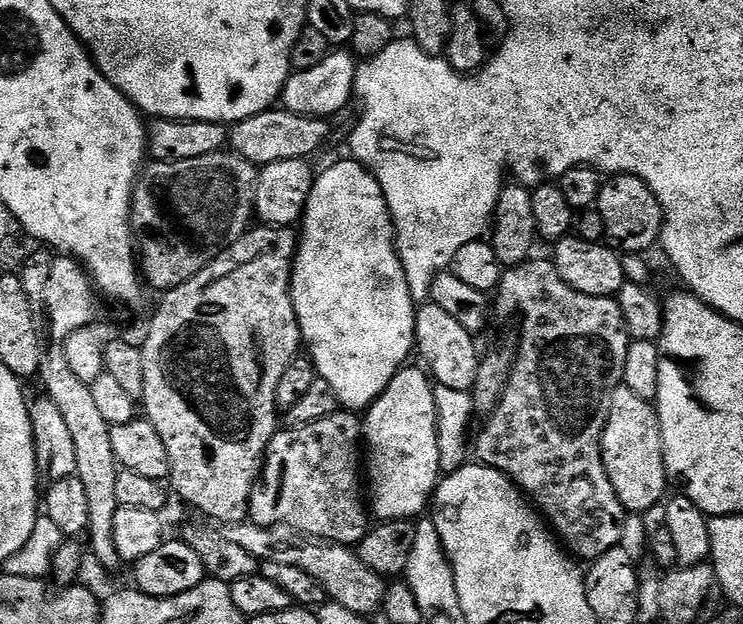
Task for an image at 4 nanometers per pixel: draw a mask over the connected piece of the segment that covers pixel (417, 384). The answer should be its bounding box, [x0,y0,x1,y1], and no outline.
[362,367,442,522]

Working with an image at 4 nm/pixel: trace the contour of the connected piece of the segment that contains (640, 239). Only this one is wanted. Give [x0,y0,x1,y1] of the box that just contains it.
[595,174,664,254]

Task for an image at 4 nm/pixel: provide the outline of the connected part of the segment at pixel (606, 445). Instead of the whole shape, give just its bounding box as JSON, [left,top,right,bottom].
[600,388,670,514]

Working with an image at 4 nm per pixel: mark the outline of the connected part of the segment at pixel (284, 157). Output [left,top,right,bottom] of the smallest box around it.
[228,110,328,166]

